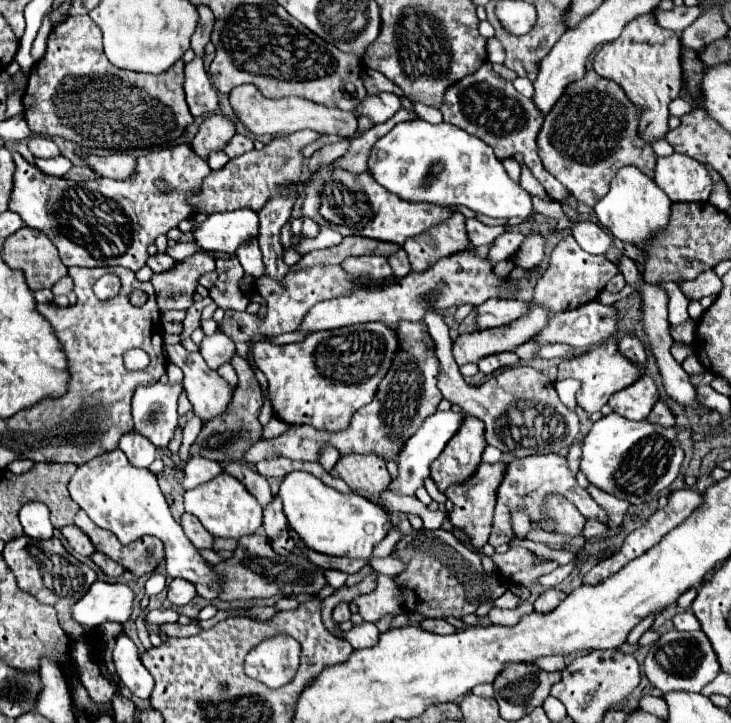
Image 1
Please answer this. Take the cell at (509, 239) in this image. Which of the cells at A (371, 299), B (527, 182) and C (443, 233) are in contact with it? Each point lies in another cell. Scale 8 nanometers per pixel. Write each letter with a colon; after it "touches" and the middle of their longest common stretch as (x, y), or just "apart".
A: touches (490, 260)
B: apart
C: apart

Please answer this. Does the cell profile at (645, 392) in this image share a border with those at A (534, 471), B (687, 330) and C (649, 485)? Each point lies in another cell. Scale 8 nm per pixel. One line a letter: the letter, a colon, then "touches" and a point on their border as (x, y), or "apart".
A: apart
B: apart
C: touches (628, 418)

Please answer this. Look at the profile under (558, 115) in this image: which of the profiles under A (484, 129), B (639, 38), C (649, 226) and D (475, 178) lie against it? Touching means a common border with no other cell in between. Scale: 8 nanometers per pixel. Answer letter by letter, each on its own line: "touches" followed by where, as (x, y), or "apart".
A: touches (543, 163)
B: touches (628, 99)
C: touches (615, 175)
D: apart

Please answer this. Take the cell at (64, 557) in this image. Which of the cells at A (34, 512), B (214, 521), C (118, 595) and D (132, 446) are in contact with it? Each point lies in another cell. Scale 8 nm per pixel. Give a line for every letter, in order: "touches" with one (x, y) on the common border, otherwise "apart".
A: touches (36, 538)
B: apart
C: touches (75, 602)
D: apart

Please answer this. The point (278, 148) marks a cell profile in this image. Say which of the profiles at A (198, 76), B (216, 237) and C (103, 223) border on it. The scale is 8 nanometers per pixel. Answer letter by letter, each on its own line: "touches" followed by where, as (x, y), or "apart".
A: apart
B: touches (235, 209)
C: touches (199, 193)

